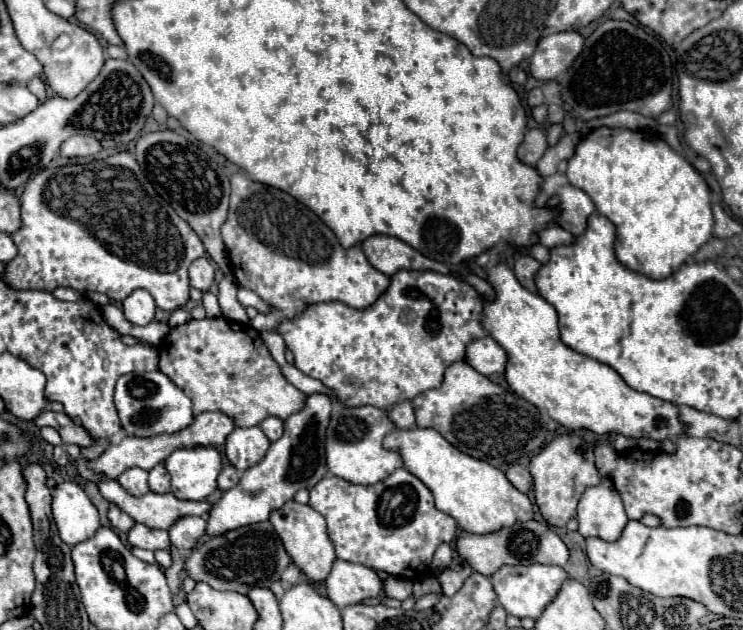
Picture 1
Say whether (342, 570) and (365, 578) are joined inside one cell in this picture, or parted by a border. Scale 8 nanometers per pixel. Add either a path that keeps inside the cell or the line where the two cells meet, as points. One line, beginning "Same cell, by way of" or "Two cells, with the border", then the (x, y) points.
Same cell, by way of (352, 569)

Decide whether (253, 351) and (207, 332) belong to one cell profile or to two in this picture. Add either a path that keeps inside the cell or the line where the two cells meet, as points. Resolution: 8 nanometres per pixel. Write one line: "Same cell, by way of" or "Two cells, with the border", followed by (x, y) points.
Same cell, by way of (230, 340)

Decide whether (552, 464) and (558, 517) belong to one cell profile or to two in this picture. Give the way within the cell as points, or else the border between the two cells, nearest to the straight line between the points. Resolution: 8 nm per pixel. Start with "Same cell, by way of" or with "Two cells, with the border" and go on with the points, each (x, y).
Same cell, by way of (552, 490)

